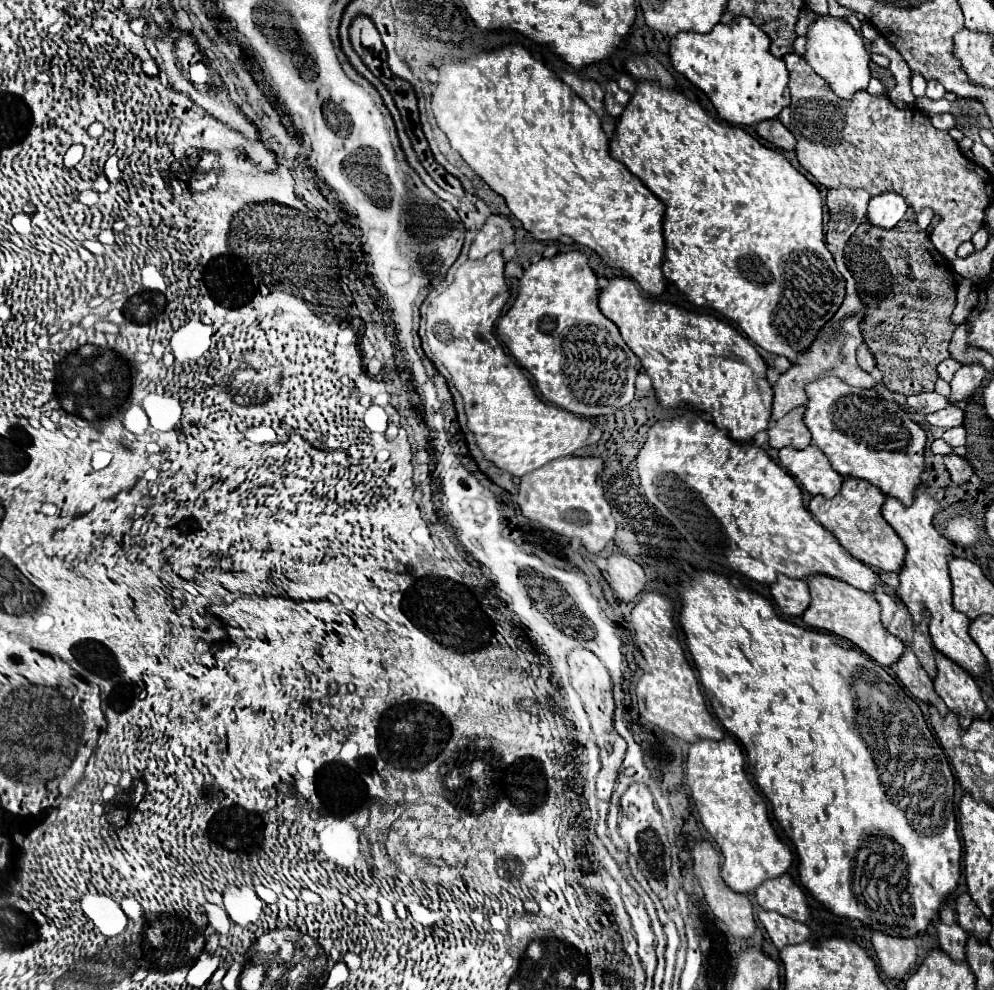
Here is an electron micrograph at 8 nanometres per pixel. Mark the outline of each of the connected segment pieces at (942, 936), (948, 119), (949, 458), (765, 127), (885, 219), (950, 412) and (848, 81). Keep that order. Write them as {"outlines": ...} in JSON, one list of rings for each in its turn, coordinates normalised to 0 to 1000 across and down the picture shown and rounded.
{"outlines":[[[[947,929],[941,931],[943,945],[945,945],[945,956],[959,968],[959,970],[971,970],[971,952],[973,952],[973,941],[963,933],[949,933]]],[[[951,113],[951,115],[943,115],[943,117],[939,117],[937,123],[939,123],[939,127],[945,129],[945,131],[957,131],[957,129],[961,127],[961,117],[955,115],[955,113]]],[[[953,459],[953,461],[949,461],[949,467],[951,467],[951,473],[955,475],[957,485],[959,485],[961,489],[971,489],[971,487],[977,483],[977,479],[979,479],[975,467],[973,467],[969,461]]],[[[782,119],[766,123],[762,127],[762,135],[782,149],[788,149],[788,152],[798,152],[800,149],[800,137],[796,137],[796,133]]],[[[886,196],[886,198],[878,198],[874,202],[874,212],[872,212],[872,222],[878,228],[884,230],[898,230],[912,214],[912,206],[904,196]]],[[[955,408],[953,412],[945,414],[945,416],[939,416],[939,418],[933,418],[933,426],[937,430],[945,430],[945,432],[959,432],[959,430],[967,430],[969,428],[969,420],[971,416],[961,410],[961,408]]],[[[836,14],[822,16],[812,32],[810,61],[814,67],[834,83],[842,97],[854,101],[862,91],[870,91],[874,85],[874,53],[870,51],[868,38],[858,30],[850,18],[840,18]]]]}

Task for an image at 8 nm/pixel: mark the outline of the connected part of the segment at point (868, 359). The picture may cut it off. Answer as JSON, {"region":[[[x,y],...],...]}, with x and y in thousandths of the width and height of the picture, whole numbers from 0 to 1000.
{"region":[[[870,347],[864,349],[864,354],[862,354],[862,366],[864,366],[864,370],[866,370],[870,376],[876,376],[876,374],[880,372],[880,364],[878,364],[878,360],[876,360],[876,356],[872,354]]]}

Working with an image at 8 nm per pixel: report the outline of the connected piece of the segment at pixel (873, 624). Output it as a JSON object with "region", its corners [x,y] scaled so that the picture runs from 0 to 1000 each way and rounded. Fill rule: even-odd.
{"region":[[[814,580],[812,592],[816,598],[816,610],[808,620],[810,630],[826,634],[826,636],[834,636],[842,642],[856,646],[864,657],[868,657],[886,673],[896,673],[908,661],[910,651],[906,651],[906,646],[890,638],[890,632],[884,626],[886,614],[876,600],[866,598],[864,594],[858,594],[856,590],[850,590],[848,586],[842,586],[830,580]]]}

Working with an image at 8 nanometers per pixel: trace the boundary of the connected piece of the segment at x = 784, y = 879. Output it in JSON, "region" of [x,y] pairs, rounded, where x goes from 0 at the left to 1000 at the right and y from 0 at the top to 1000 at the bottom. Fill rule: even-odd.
{"region":[[[794,883],[768,891],[760,905],[768,919],[778,919],[804,931],[812,931],[816,925],[812,901]]]}

